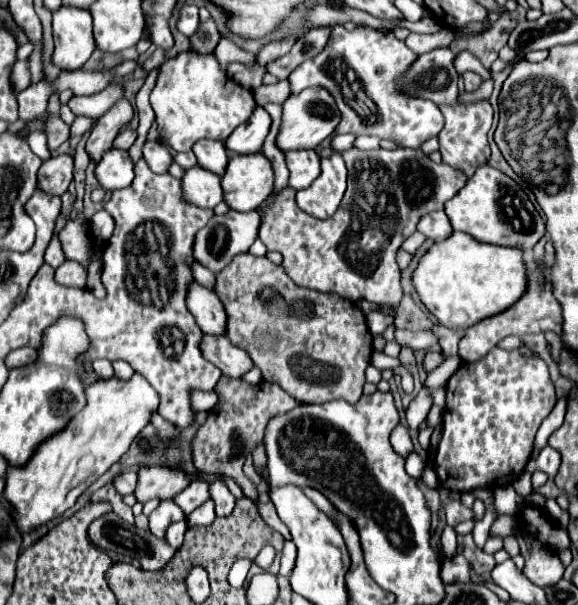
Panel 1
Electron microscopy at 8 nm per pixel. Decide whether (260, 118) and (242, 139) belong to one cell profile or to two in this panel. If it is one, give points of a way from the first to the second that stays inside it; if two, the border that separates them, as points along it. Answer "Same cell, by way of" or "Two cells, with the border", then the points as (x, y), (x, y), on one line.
Same cell, by way of (252, 127)

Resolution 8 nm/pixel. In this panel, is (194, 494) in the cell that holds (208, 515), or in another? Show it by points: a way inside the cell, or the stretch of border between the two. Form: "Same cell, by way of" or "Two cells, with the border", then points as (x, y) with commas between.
Two cells, with the border (187, 516), (192, 511), (194, 511), (196, 507), (200, 507), (202, 503), (205, 503), (206, 501), (211, 499)

